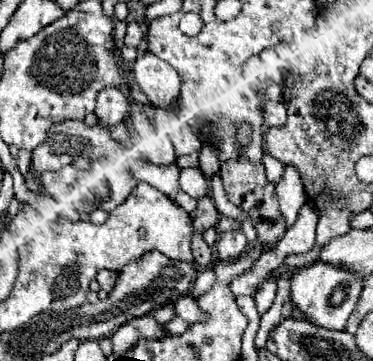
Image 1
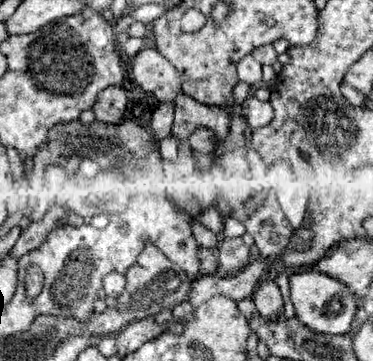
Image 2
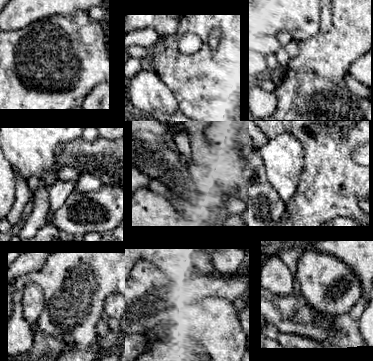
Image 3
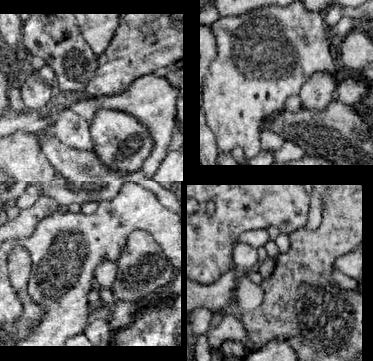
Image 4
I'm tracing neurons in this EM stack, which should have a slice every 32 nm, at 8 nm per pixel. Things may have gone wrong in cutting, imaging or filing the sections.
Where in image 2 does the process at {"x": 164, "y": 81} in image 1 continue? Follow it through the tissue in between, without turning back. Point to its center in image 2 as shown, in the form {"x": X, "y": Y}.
{"x": 153, "y": 73}

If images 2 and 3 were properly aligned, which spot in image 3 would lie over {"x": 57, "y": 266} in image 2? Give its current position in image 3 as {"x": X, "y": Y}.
{"x": 57, "y": 285}

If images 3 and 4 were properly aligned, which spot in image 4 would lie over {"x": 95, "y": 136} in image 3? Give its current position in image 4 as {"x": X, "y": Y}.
{"x": 297, "y": 105}

